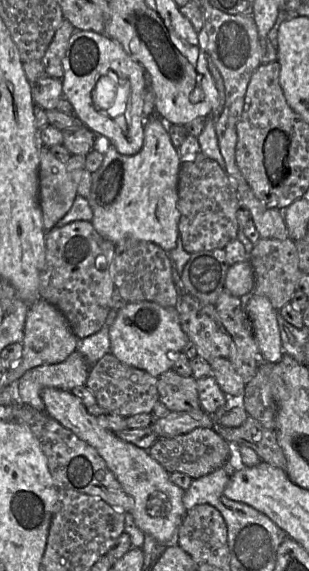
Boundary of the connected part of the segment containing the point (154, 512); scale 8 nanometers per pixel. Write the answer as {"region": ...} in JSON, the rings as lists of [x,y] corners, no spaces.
{"region":[[[45,387],[41,391],[45,412],[77,437],[94,447],[114,473],[124,491],[133,497],[134,507],[130,511],[136,526],[151,535],[158,543],[167,547],[177,545],[179,528],[187,514],[183,505],[185,490],[175,485],[170,473],[158,463],[146,449],[118,438],[114,432],[103,428],[90,415],[81,400],[71,391]]]}

